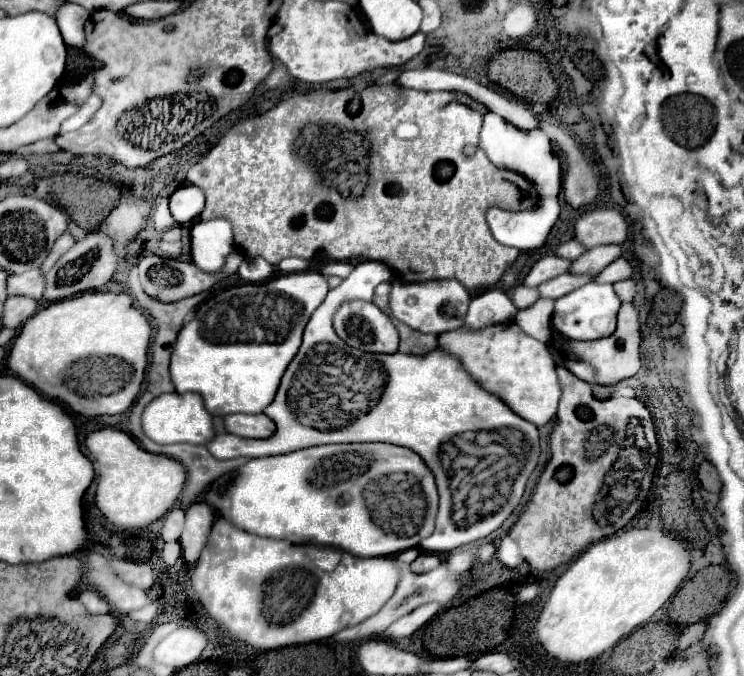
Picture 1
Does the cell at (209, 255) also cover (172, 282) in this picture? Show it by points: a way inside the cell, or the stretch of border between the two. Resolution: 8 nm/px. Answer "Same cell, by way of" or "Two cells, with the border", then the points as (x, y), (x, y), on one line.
Two cells, with the border (191, 262), (195, 263), (196, 267), (200, 268), (200, 271), (205, 271), (211, 274), (220, 274), (224, 270), (228, 255), (231, 255), (234, 251)

